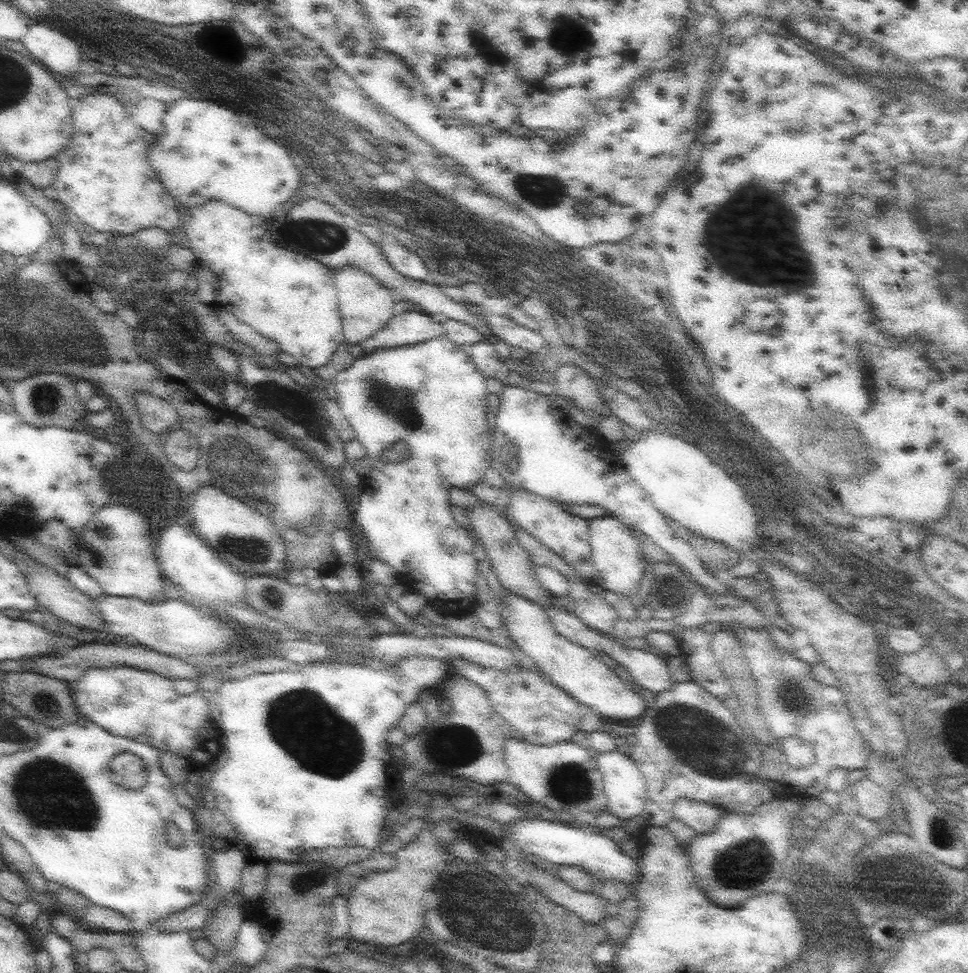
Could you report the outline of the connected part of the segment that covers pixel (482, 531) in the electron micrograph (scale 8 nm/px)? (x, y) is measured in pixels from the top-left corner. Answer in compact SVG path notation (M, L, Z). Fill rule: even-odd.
M485 502L483 506L479 508L473 508L469 512L469 520L471 520L471 526L475 528L475 532L479 534L479 540L481 540L481 546L485 548L485 554L487 554L487 560L491 562L491 570L495 572L497 580L501 582L501 588L509 590L511 594L517 594L517 596L523 596L527 600L533 600L535 604L541 604L545 610L551 606L551 600L553 600L553 594L549 590L545 590L539 582L537 582L537 576L535 576L535 570L531 570L531 560L527 556L527 550L519 544L519 540L515 538L515 530L513 530L513 524L501 514L501 510L489 502Z

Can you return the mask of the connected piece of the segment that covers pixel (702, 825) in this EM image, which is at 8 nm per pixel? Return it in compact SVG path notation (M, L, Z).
M687 798L677 800L673 804L673 818L681 820L689 828L693 828L697 832L697 836L703 836L703 834L709 834L711 830L715 830L717 822L725 814L727 812L715 804L705 804L705 802L687 800Z

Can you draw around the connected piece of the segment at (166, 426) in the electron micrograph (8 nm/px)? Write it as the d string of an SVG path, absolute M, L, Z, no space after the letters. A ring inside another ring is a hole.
M139 388L133 398L145 430L149 430L151 434L169 434L173 428L177 428L179 414L175 412L175 406L171 402L151 396L145 388Z

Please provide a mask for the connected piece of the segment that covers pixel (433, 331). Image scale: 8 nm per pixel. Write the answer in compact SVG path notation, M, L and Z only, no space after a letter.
M409 306L403 314L397 312L363 346L365 346L365 350L375 352L375 348L399 348L399 346L423 344L423 342L439 338L443 334L445 334L443 324L433 322L433 316L427 316L421 310L415 310Z

